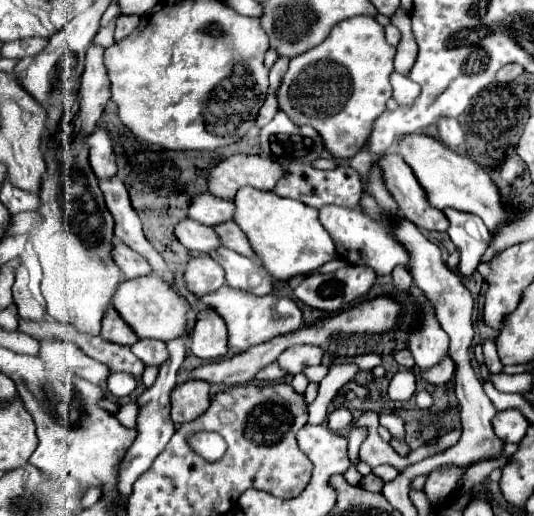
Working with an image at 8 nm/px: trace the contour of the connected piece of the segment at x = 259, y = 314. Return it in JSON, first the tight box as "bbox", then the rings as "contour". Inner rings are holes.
{"bbox":[203,284,299,352],"contour":[[[223,284],[217,292],[205,294],[203,304],[207,308],[213,308],[219,312],[219,316],[225,320],[229,330],[229,348],[235,352],[243,352],[251,346],[257,346],[261,342],[267,342],[275,336],[293,332],[299,328],[299,306],[291,298],[281,296],[255,296],[245,290],[235,290],[227,284]]]}

